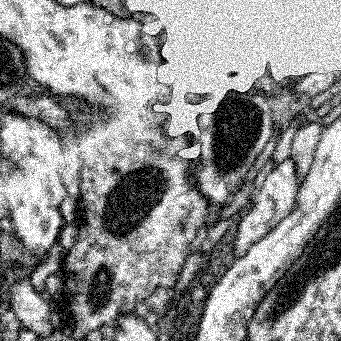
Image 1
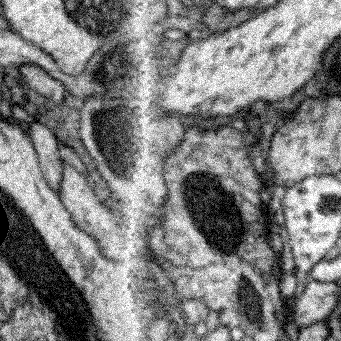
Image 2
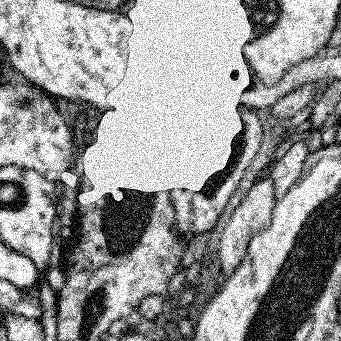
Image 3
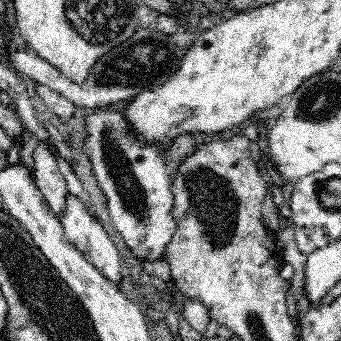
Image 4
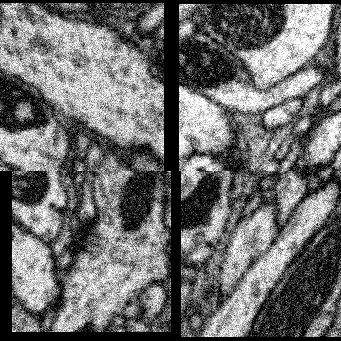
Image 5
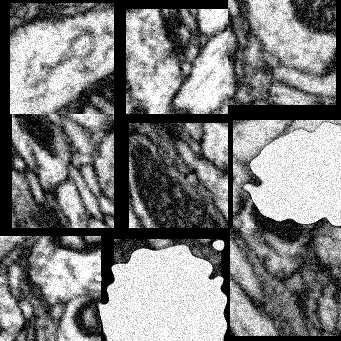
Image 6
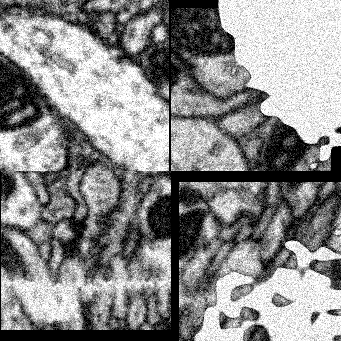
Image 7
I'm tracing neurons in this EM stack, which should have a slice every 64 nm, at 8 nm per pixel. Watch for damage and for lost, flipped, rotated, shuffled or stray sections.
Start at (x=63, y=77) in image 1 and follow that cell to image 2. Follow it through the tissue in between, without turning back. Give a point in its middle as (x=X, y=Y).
(x=272, y=55)

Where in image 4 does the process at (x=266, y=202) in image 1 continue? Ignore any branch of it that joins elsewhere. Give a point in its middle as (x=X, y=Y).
(x=81, y=230)

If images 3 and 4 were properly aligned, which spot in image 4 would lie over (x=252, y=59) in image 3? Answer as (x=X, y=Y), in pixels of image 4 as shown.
(x=87, y=59)

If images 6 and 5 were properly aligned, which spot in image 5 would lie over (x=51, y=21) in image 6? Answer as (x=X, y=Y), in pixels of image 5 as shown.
(x=70, y=23)

